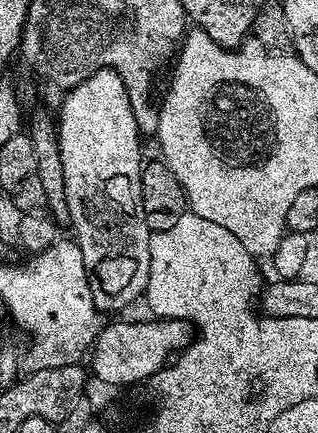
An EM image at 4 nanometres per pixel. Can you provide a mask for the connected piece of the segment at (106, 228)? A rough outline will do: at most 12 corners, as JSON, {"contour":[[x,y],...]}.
{"contour":[[114,68],[56,112],[99,313],[146,291],[143,137]]}

